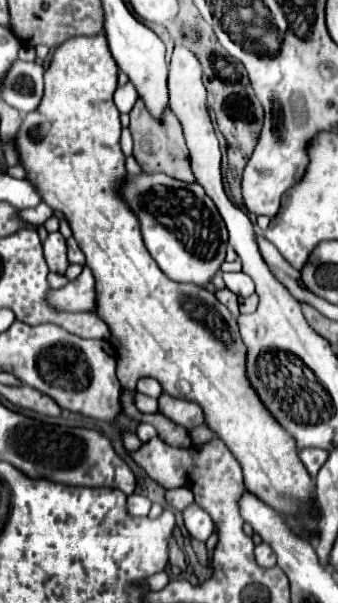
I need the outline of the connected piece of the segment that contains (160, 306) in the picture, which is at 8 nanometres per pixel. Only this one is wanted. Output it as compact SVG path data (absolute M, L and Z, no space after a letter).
M105 34L75 36L63 42L53 52L51 64L45 70L45 96L39 108L27 114L19 128L17 150L21 164L29 172L27 178L41 192L43 202L65 214L75 240L87 258L87 266L93 270L97 286L95 312L109 326L111 336L121 344L117 352L117 378L121 386L125 390L135 390L139 378L151 376L161 382L169 396L197 402L205 412L207 426L239 460L245 488L277 512L299 514L315 498L313 480L297 456L295 440L277 424L245 378L245 346L239 338L235 318L213 292L203 286L173 282L159 270L159 266L155 266L155 260L149 258L143 246L135 214L123 204L123 200L119 200L119 194L115 194L117 184L127 176L125 156L119 146L119 110L113 104L117 72L119 70L107 48Z

